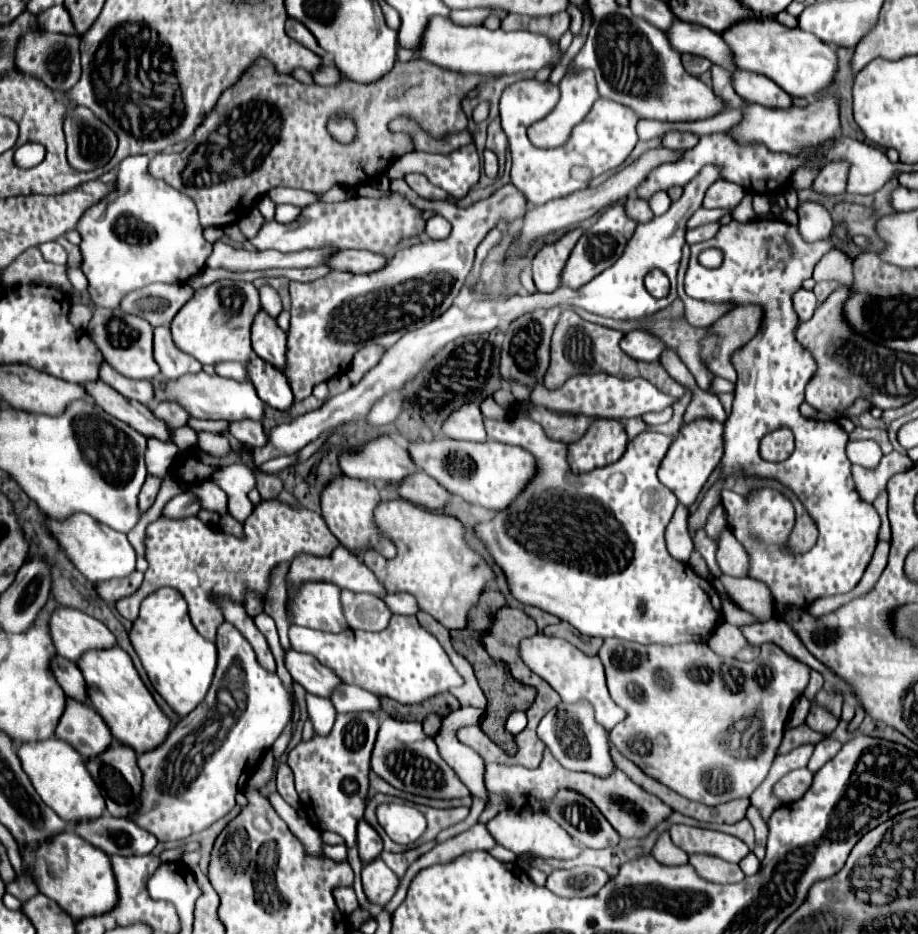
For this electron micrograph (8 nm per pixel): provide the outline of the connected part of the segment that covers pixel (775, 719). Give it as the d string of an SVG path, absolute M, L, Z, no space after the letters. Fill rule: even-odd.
M605 638L601 650L599 650L599 658L605 666L605 676L607 676L607 688L609 688L609 694L613 698L613 702L625 710L625 720L621 720L611 732L609 732L609 740L611 744L625 756L629 758L633 764L637 764L649 778L665 784L667 788L675 790L677 794L689 798L689 800L695 800L695 802L701 802L701 804L707 804L707 806L717 806L717 804L723 804L723 802L729 802L729 800L735 800L735 798L749 798L753 794L753 790L765 780L769 768L771 768L771 762L775 758L775 752L781 744L781 738L783 738L783 726L785 726L785 720L787 720L787 714L793 706L793 702L803 694L803 690L807 688L809 684L809 666L805 666L803 662L795 660L793 656L785 654L777 644L761 644L761 654L753 660L753 662L739 662L739 660L725 660L721 656L715 656L715 652L711 652L711 648L707 644L695 644L695 642L689 642L689 644L677 644L677 646L661 646L661 644L649 644L649 646L643 646L643 644L637 644L637 642L625 642L625 640L619 640L619 638ZM755 716L763 720L763 742L761 742L761 750L755 754L755 756L747 756L747 786L743 788L741 784L735 786L733 782L733 776L739 776L739 772L735 774L735 762L739 762L731 752L729 752L729 742L727 742L727 736L729 732L733 730L733 724L739 722L741 718L751 718Z

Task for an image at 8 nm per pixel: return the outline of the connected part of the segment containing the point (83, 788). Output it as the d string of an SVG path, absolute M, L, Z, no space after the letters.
M49 738L43 742L27 742L21 744L17 750L23 770L31 778L37 794L41 800L55 810L55 814L71 826L71 820L87 820L87 816L103 816L105 814L105 800L93 782L91 774L85 768L81 754L59 738Z

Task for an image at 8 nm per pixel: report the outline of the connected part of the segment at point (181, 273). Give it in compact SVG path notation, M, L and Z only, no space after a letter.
M145 154L129 156L127 160L123 160L119 176L115 180L119 188L111 192L107 200L99 200L95 208L87 208L87 212L83 212L83 220L79 220L77 228L77 232L81 234L79 250L83 256L81 270L89 282L87 292L91 302L101 308L117 308L127 292L143 288L151 282L165 282L165 284L187 282L191 276L203 270L205 260L213 248L213 244L209 244L203 238L203 226L199 224L195 202L187 194L165 184L163 180L151 178L147 166L149 156Z

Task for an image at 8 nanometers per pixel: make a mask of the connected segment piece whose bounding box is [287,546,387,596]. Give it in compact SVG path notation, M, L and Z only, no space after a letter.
M343 546L335 548L331 556L297 556L291 562L291 568L289 568L289 574L287 574L287 584L295 586L295 584L301 584L301 582L307 582L307 580L309 582L315 582L315 580L331 582L339 588L347 588L351 592L367 592L367 594L373 594L373 596L385 596L387 594L385 588L377 582L375 574L363 564L363 560L353 556Z

